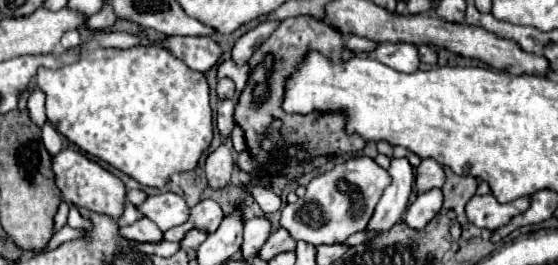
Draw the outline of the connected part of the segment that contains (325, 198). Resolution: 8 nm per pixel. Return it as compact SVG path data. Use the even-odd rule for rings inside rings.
M352 157L346 159L344 163L338 163L334 169L314 177L308 187L306 187L306 195L302 199L298 199L296 203L288 203L282 209L282 219L280 225L284 229L290 231L290 235L296 241L306 241L306 243L314 243L314 245L322 245L322 243L344 243L352 233L366 229L368 221L372 219L372 213L378 205L378 199L382 197L384 187L390 183L390 175L386 169L382 169L372 157ZM316 201L322 207L322 227L314 229L310 225L306 225L300 219L300 209L310 203Z

